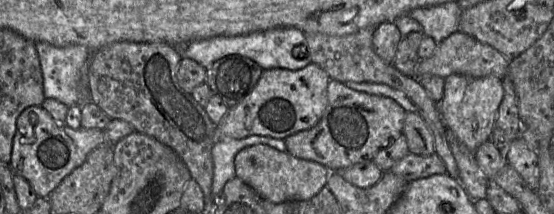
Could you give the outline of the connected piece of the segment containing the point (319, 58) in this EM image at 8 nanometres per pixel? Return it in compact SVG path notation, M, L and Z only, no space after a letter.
M366 27L354 33L343 36L331 36L317 32L304 33L311 63L323 69L331 79L346 82L371 82L392 87L404 93L418 108L418 112L430 128L435 140L435 154L446 166L446 173L459 180L459 171L447 140L447 126L442 119L439 103L435 102L426 92L420 81L411 76L405 76L395 68L393 63L387 63L374 51L372 38L375 27Z

